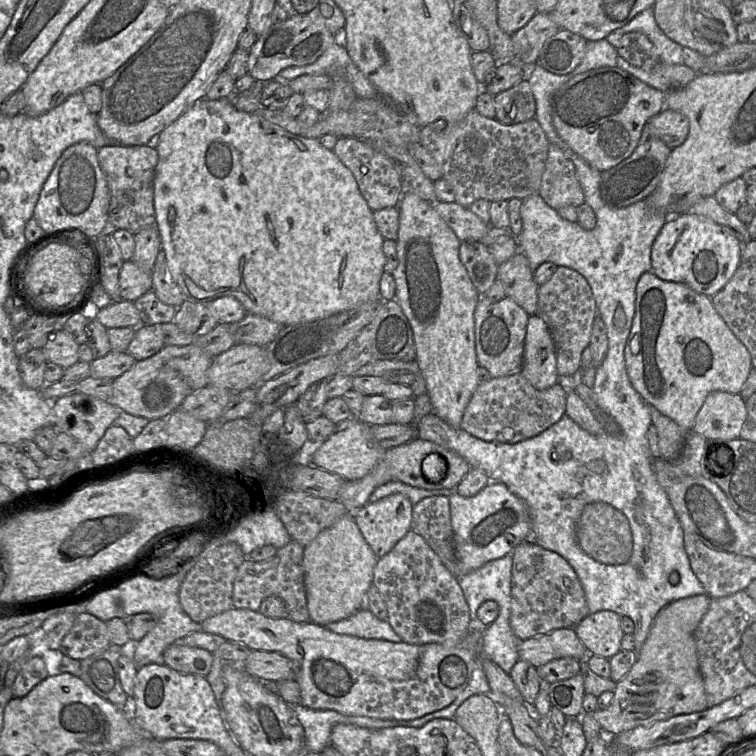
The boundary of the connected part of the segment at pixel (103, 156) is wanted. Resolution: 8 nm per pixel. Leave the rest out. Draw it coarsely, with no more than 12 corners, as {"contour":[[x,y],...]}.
{"contour":[[154,144],[98,149],[110,229],[155,226]]}

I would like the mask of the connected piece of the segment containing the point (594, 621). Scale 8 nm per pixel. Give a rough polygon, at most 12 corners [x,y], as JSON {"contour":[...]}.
{"contour":[[614,611],[589,614],[574,627],[589,654],[610,659],[625,634]]}

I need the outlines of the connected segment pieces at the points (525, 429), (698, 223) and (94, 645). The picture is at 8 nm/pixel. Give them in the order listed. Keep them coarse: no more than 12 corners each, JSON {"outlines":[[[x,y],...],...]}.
{"outlines":[[[521,372],[477,386],[460,428],[517,443],[566,412],[558,383]],[[669,215],[651,271],[713,297],[742,243],[711,219]],[[82,611],[60,651],[83,660],[111,647],[106,622]]]}

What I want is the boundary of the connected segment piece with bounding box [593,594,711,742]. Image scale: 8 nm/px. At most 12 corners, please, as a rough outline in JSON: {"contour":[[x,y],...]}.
{"contour":[[711,597],[658,612],[612,703],[609,742],[708,708],[694,632]]}

